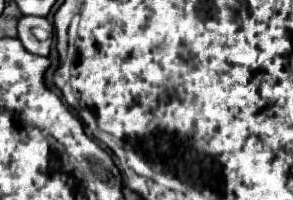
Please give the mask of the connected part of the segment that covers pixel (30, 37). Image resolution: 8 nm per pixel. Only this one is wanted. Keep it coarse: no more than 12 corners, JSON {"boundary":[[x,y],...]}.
{"boundary":[[20,17],[18,39],[48,55],[52,25],[44,17]]}

